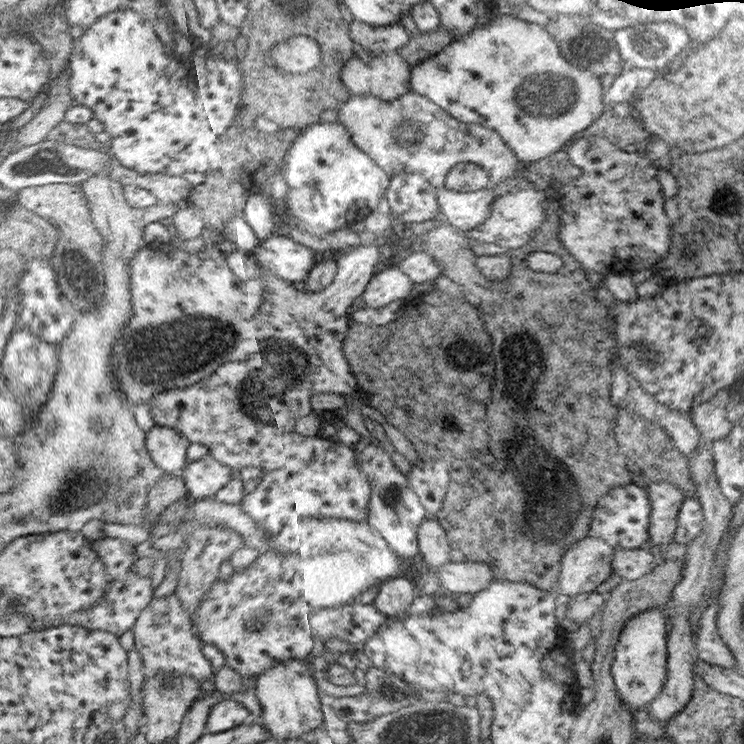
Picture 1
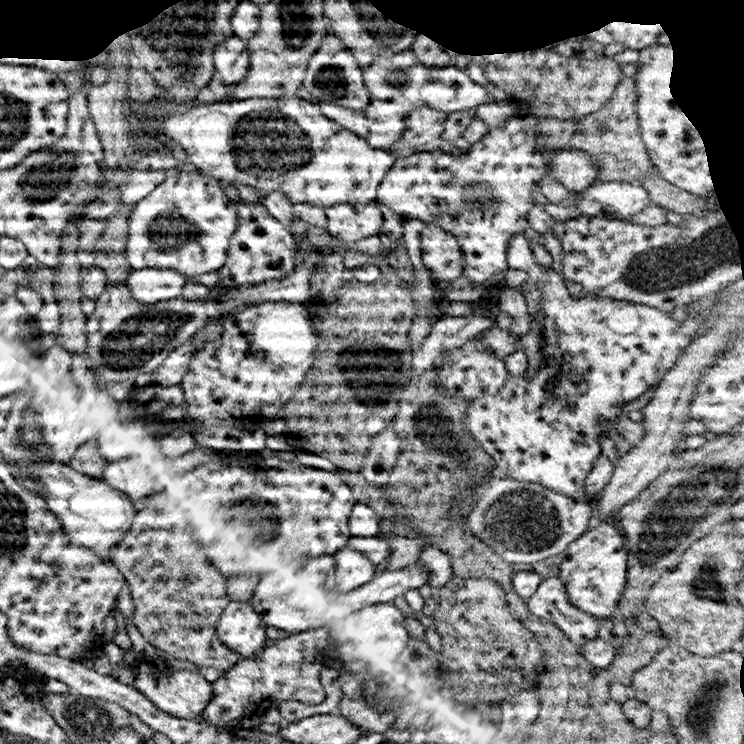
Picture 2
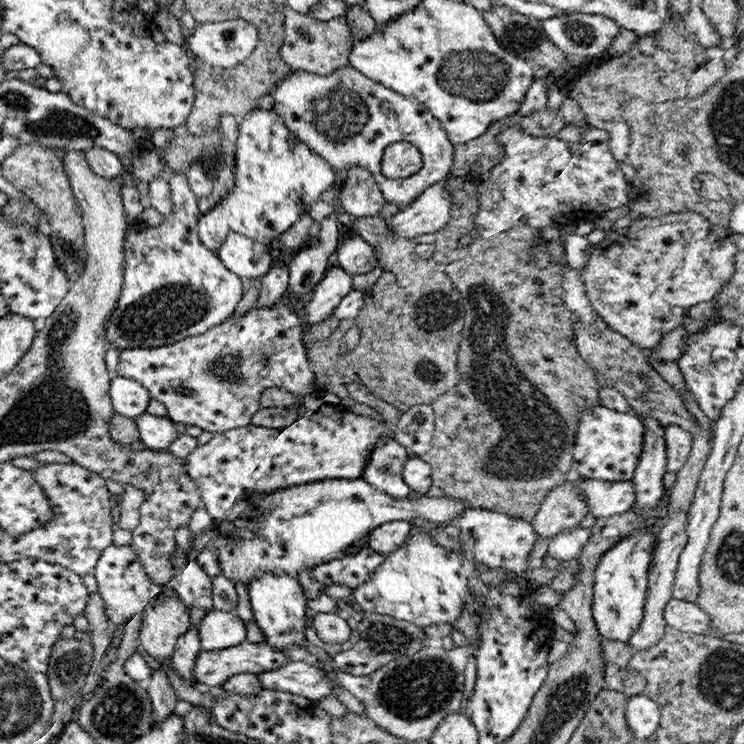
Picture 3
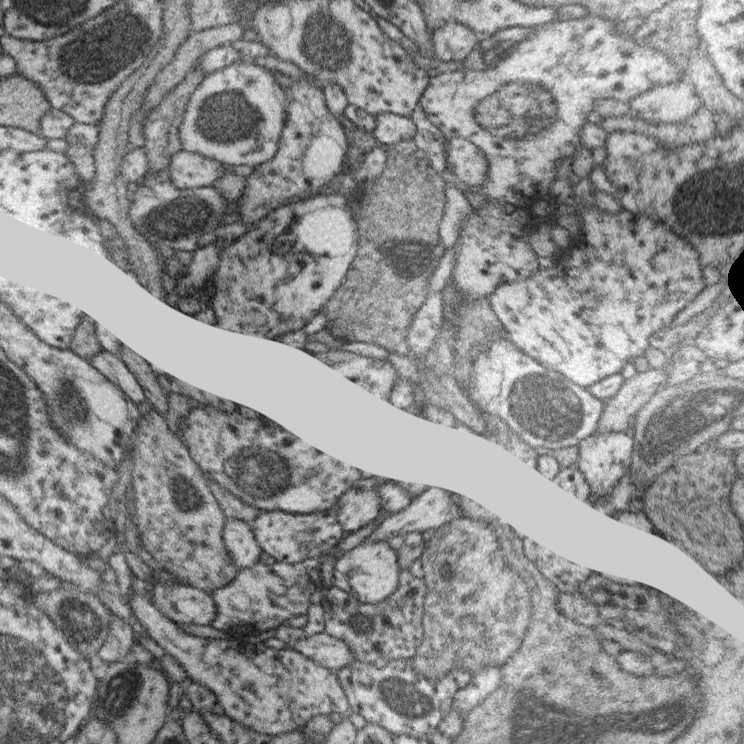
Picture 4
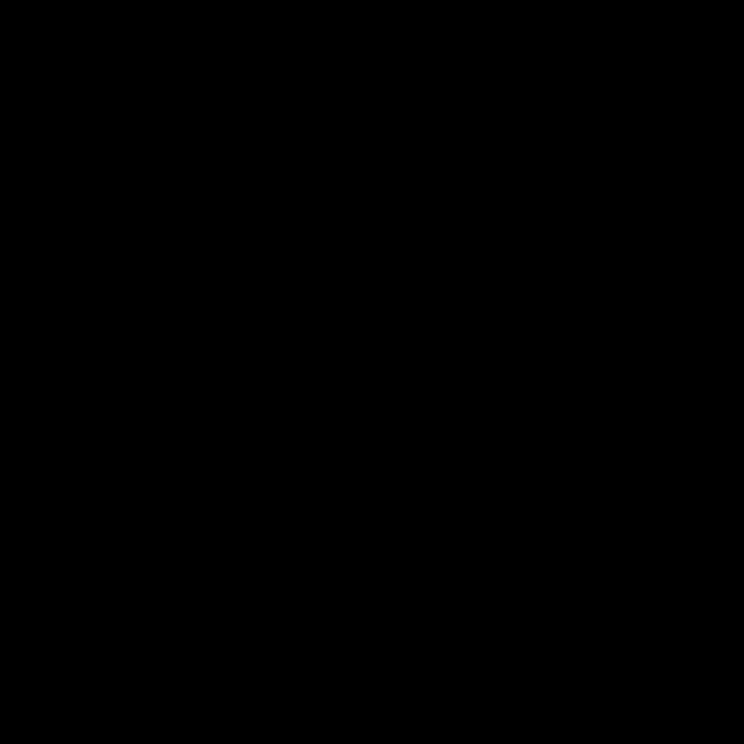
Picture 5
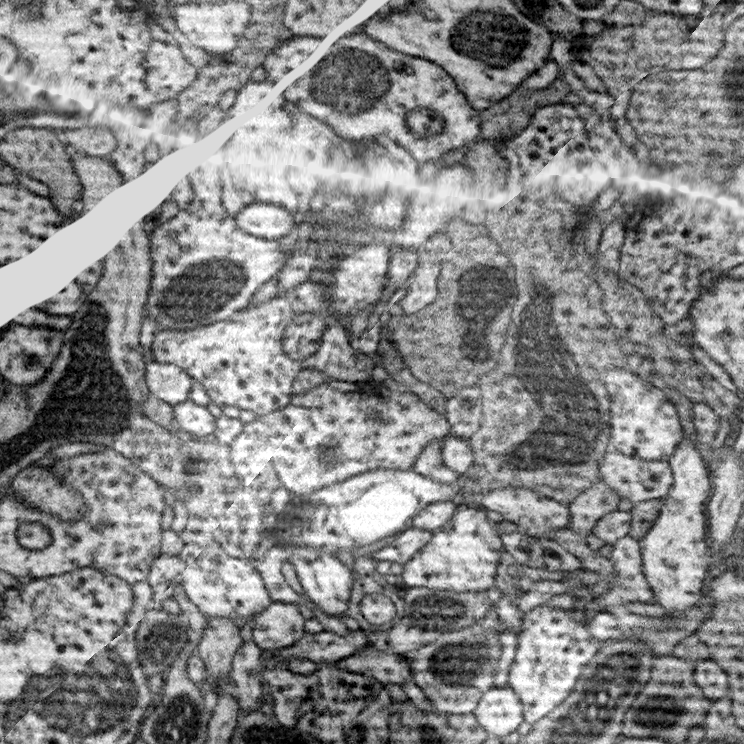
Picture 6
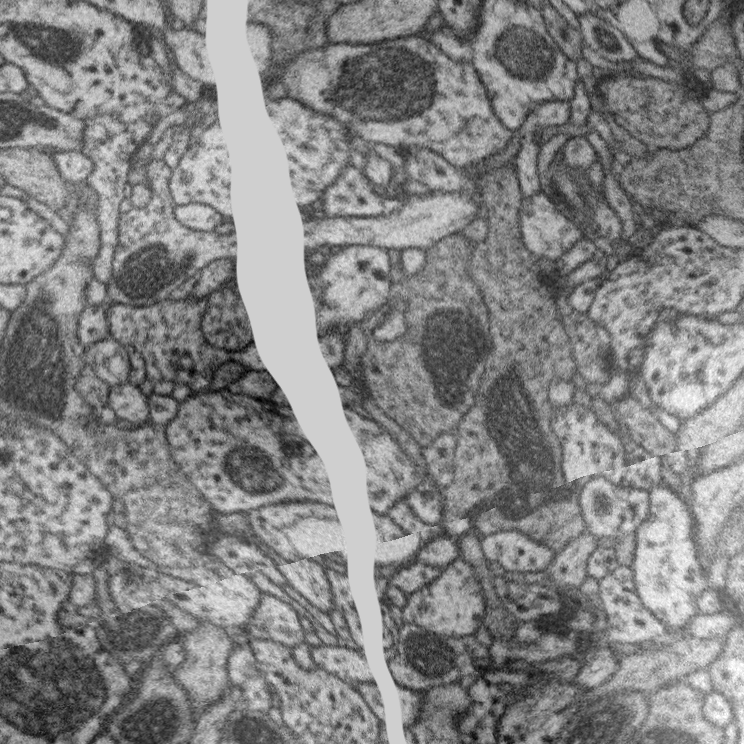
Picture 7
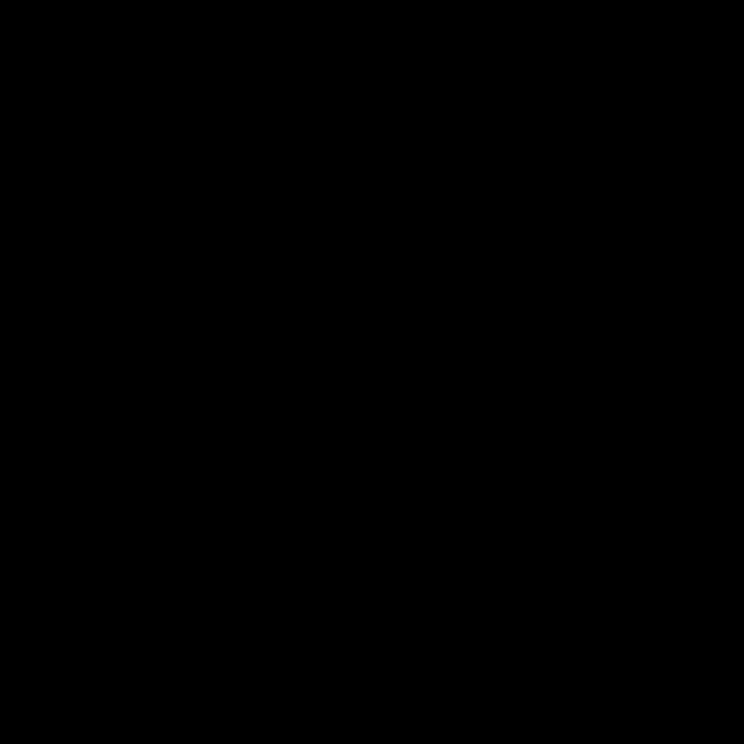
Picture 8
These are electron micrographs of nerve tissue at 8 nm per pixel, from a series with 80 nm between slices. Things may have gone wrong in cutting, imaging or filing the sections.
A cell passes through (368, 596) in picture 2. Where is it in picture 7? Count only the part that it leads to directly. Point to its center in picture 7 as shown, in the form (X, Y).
(410, 579)

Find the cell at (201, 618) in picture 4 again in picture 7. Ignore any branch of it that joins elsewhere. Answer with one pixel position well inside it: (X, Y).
(213, 592)

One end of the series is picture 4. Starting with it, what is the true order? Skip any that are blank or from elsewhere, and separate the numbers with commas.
4, 2, 7, 6, 3, 1

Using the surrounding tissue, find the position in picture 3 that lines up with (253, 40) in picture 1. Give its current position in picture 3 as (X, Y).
(194, 26)

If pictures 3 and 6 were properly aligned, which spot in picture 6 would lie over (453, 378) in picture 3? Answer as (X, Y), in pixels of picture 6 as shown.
(502, 362)

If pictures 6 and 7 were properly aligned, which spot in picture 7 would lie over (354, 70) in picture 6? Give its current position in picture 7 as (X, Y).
(396, 72)

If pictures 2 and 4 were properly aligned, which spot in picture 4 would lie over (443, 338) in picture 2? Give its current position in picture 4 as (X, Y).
(475, 230)

